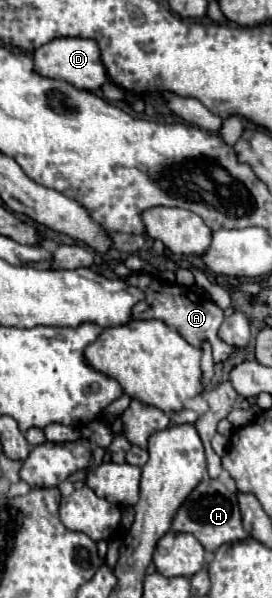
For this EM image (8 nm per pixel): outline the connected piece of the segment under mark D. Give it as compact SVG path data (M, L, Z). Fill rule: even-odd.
M83 37L51 39L43 47L35 49L33 59L35 59L35 71L37 73L41 73L43 77L51 77L51 79L63 79L63 81L75 85L77 89L97 91L109 79L103 63L101 63L99 45L93 39L83 39Z

